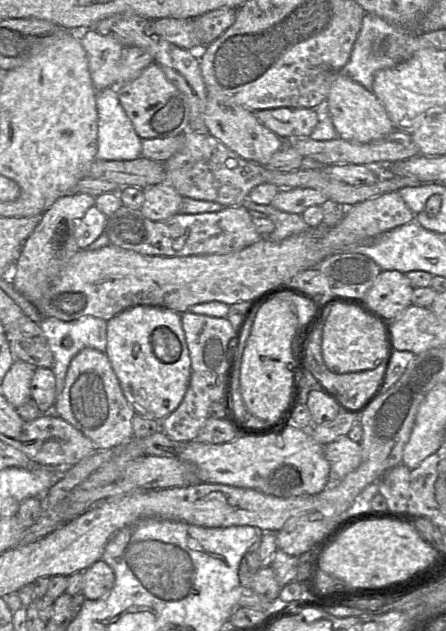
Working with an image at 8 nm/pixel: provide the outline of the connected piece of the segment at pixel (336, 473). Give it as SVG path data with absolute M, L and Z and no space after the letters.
M347 435L323 445L323 451L330 464L330 482L340 481L355 470L362 461L360 443L352 441Z

